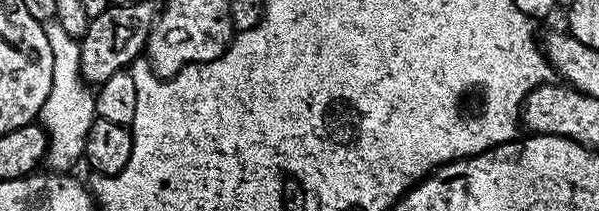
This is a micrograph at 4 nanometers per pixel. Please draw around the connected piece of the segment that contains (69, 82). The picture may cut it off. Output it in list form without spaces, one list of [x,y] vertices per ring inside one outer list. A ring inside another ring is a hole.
[[[56,20],[44,23],[44,27],[47,40],[51,43],[53,79],[51,91],[37,117],[49,136],[49,147],[46,149],[43,164],[52,173],[68,173],[74,169],[76,162],[84,157],[86,134],[96,115],[95,96],[92,89],[81,78],[78,39],[67,36],[67,32],[63,32],[63,28]]]

